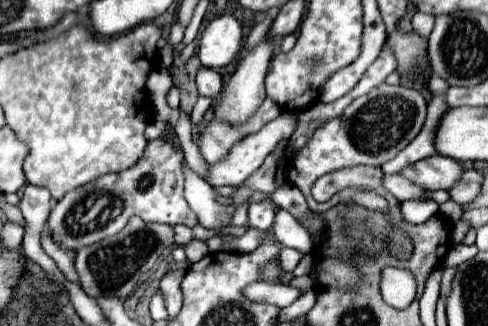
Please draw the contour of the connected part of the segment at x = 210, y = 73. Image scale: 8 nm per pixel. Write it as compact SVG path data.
M200 67L196 71L196 87L200 95L218 97L218 93L222 91L222 77L210 67Z

